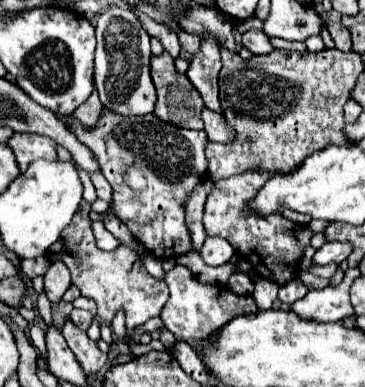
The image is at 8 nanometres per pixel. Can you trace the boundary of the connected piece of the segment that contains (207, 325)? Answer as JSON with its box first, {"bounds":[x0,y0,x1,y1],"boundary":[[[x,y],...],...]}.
{"bounds":[161,266,259,340],"boundary":[[[175,266],[173,270],[169,270],[165,276],[165,282],[171,290],[171,296],[161,312],[161,320],[165,328],[175,334],[177,340],[181,338],[183,340],[205,340],[211,332],[225,326],[231,318],[259,310],[253,296],[239,296],[229,286],[223,286],[223,284],[219,286],[203,284],[185,266]]]}

